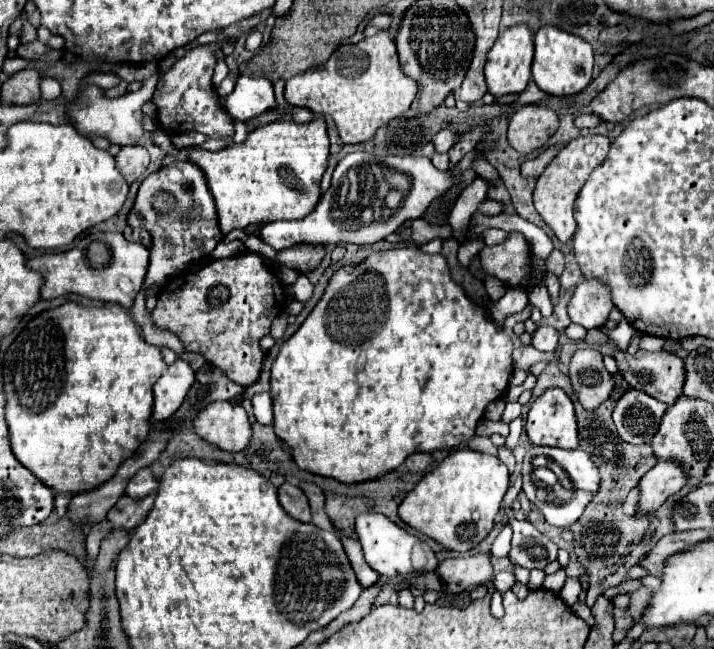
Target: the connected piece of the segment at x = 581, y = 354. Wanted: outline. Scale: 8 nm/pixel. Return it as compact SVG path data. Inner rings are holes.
M581 348L571 358L569 378L585 410L595 410L613 392L613 376L603 366L603 356L595 348Z

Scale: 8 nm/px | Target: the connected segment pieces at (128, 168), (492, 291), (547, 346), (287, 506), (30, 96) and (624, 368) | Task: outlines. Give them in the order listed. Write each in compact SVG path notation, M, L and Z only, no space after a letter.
M123 146L115 156L117 170L125 176L129 184L133 184L149 166L149 152L141 146Z
M488 276L485 280L485 289L488 297L492 301L497 301L505 294L506 290L504 289L507 287L500 280Z
M543 324L533 332L531 344L541 352L555 352L559 346L559 332L555 328Z
M285 482L279 488L279 502L289 516L301 522L311 522L311 510L309 510L307 496L297 486L291 486L289 482Z
M35 68L21 70L13 74L7 82L3 82L1 100L5 104L21 104L21 106L33 104L41 100L39 82L41 82L41 74Z
M637 350L635 354L627 354L627 352L617 352L615 354L619 372L623 374L623 378L631 384L631 388L641 390L665 404L675 404L675 400L681 396L683 392L683 384L685 384L685 362L671 354L671 352L647 352L647 350Z

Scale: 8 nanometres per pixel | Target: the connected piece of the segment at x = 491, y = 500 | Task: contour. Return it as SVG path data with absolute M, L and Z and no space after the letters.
M469 448L457 450L417 482L401 502L399 516L405 524L443 544L447 550L467 552L491 532L507 488L509 472L499 458Z

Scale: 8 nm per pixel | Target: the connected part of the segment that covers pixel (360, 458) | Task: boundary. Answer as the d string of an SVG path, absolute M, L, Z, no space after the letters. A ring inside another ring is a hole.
M393 248L383 252L373 252L365 262L357 266L345 266L337 270L329 286L319 300L319 304L313 308L313 312L307 316L307 320L301 324L301 328L281 346L273 366L271 366L271 398L273 398L273 428L275 434L291 448L293 460L301 470L335 478L347 486L377 480L385 476L387 472L395 470L405 462L405 458L413 452L433 452L441 448L453 448L461 442L469 442L475 436L475 428L479 420L485 414L485 408L489 402L503 398L511 380L513 372L513 342L511 338L501 330L501 326L495 326L485 310L481 306L475 306L463 292L461 286L457 286L451 280L447 260L441 254L425 254L419 248Z

